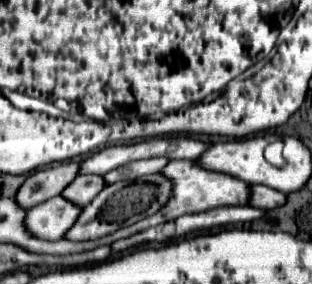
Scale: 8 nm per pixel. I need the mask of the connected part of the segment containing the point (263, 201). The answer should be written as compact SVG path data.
M254 185L250 187L250 199L248 199L248 205L256 205L258 209L274 209L274 207L280 207L284 205L286 201L286 195L276 191L276 189L270 189L270 187L264 187L264 185Z

